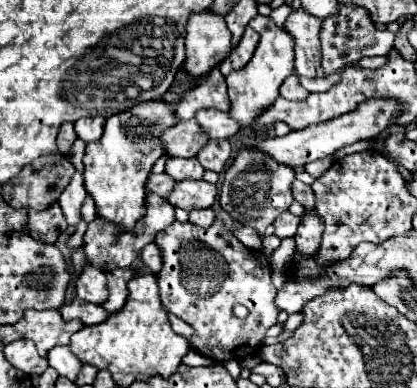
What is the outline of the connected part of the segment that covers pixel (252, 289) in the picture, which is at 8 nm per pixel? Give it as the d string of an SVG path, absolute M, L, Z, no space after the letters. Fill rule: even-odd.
M220 209L214 223L206 229L202 229L198 225L190 225L188 221L186 223L174 221L170 227L166 227L162 233L158 233L158 237L154 241L162 253L162 271L158 273L162 305L166 307L166 311L174 313L176 317L180 317L182 321L186 321L188 325L194 327L196 333L192 335L190 345L194 349L198 349L202 355L206 355L218 363L224 363L226 359L244 359L246 355L258 353L266 329L272 327L278 317L278 309L274 307L276 289L270 281L270 263L266 261L266 257L262 253L246 249L230 233L230 229L238 229L238 227L242 227L242 225L238 225L238 221L234 221L224 209ZM236 303L244 305L250 311L246 319L238 319L232 313Z

